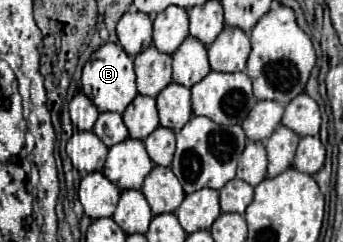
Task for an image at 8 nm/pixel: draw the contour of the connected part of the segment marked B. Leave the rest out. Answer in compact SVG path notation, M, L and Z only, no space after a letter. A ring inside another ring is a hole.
M104 43L98 47L82 69L82 91L92 99L100 111L122 113L128 103L138 95L134 79L134 59L118 43Z

